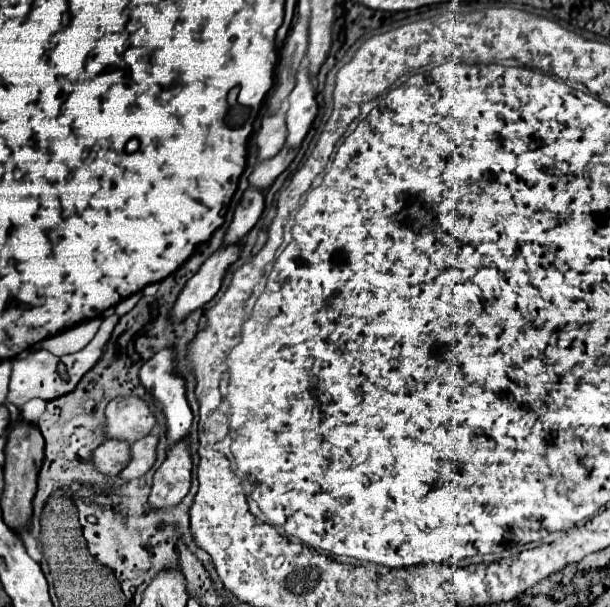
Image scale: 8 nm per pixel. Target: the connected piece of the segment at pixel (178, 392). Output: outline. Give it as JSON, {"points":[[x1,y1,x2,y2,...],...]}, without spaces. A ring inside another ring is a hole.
{"points":[[163,349,159,351,157,355,153,355,147,363,143,363,143,367,139,369,139,381,141,385,145,387,145,391,149,391,153,395,153,399,161,405,161,411,165,415,165,425,167,425,167,443,169,447,177,445,179,441,183,441,191,429,191,421,193,421,193,415,191,415,191,409,187,405,187,399,185,399,185,381,173,373,173,351,171,349]]}

